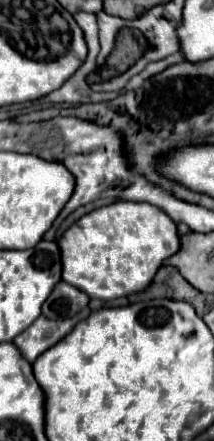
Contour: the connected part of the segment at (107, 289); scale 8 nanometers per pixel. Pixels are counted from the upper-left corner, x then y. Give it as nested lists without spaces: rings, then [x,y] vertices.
[[[113,202],[97,208],[77,220],[59,240],[63,280],[83,290],[91,298],[113,300],[145,290],[163,260],[173,256],[181,246],[177,224],[153,204]]]

